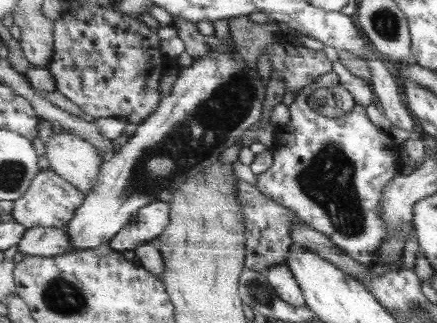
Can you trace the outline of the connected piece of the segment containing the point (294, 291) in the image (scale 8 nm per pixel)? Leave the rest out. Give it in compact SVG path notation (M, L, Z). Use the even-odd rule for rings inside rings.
M275 264L268 269L268 282L275 288L277 295L283 297L292 306L306 306L303 288L300 288L299 280L292 269L285 264Z

